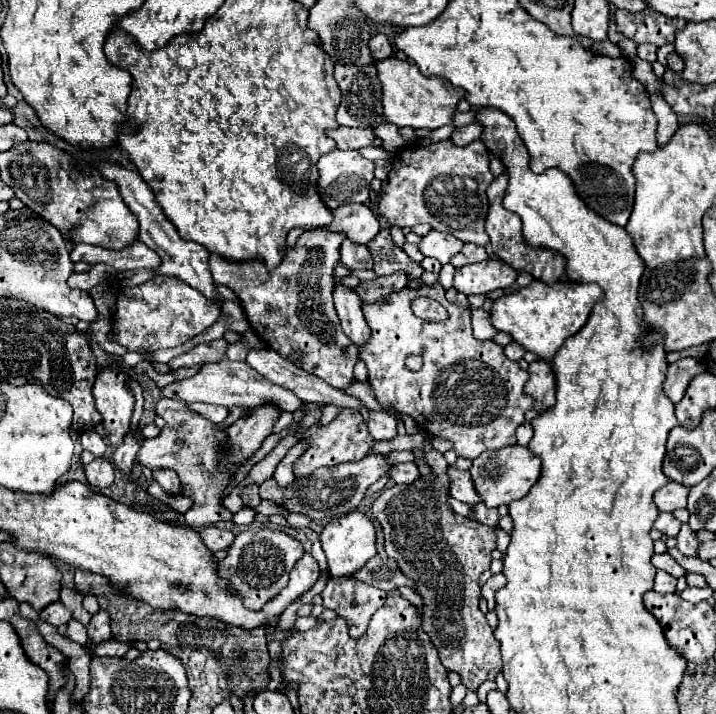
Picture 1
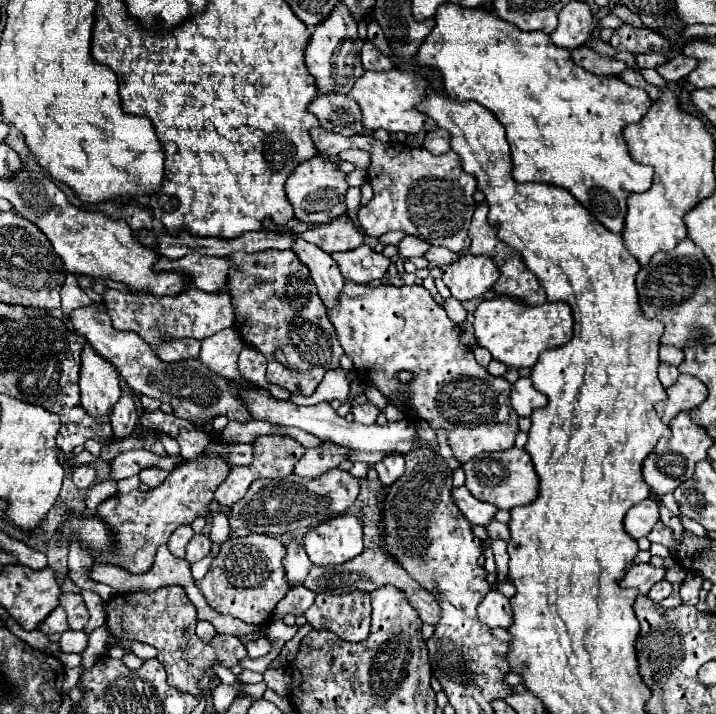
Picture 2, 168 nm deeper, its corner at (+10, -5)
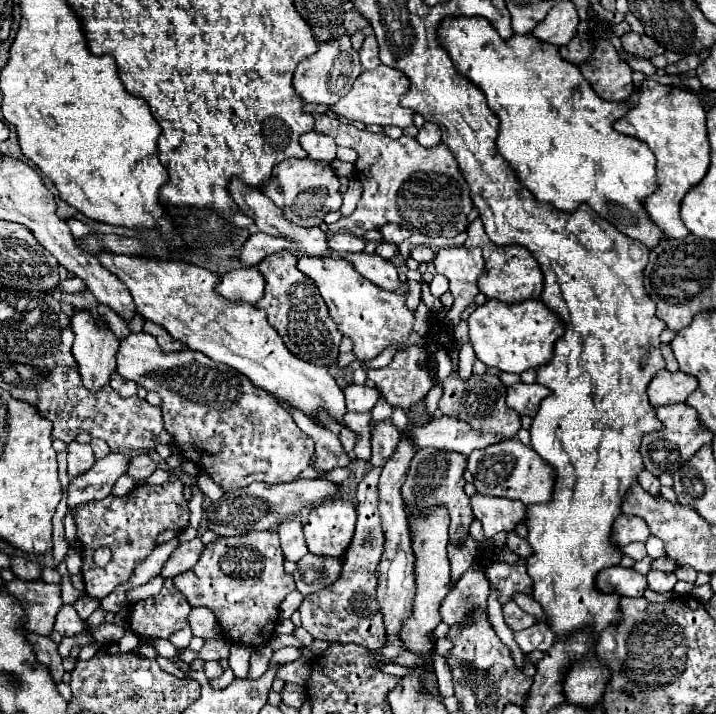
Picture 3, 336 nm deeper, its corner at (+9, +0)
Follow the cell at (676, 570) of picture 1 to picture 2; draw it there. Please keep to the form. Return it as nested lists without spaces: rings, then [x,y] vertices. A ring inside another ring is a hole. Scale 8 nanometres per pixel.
[[[635,564],[621,580],[621,586],[625,588],[633,586],[633,588],[639,588],[641,594],[647,594],[649,588],[653,588],[663,578],[665,578],[665,568],[653,568],[651,564]]]

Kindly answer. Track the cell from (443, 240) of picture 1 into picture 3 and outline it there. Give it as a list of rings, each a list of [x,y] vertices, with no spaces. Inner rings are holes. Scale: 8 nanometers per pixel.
[[[384,223],[384,227],[380,227],[380,233],[386,243],[394,243],[394,245],[400,245],[404,239],[412,235],[408,229],[402,229],[400,225],[394,225],[394,223]]]

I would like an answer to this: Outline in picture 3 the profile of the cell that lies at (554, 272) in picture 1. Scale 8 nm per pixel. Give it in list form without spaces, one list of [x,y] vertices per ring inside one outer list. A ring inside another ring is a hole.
[[[476,219],[474,223],[468,225],[468,239],[464,243],[466,247],[480,247],[484,253],[484,273],[478,277],[478,289],[480,293],[484,293],[488,299],[498,299],[502,303],[522,303],[526,299],[540,299],[542,293],[542,283],[544,283],[544,275],[536,263],[536,259],[532,259],[530,251],[526,251],[526,247],[520,245],[510,245],[510,247],[498,247],[492,245],[486,239],[482,221]]]

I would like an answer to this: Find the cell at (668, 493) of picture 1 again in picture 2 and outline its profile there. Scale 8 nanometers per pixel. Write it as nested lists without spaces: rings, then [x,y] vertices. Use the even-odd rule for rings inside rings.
[[[647,498],[643,502],[639,502],[637,506],[633,506],[627,516],[625,516],[625,530],[639,540],[641,536],[647,536],[653,528],[653,524],[659,520],[659,510],[661,504],[657,504],[657,500]]]

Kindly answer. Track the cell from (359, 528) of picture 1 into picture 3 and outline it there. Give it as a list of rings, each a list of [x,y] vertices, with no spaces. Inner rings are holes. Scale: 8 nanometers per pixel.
[[[324,501],[314,507],[304,525],[306,547],[314,555],[344,555],[352,541],[356,509],[350,501]]]

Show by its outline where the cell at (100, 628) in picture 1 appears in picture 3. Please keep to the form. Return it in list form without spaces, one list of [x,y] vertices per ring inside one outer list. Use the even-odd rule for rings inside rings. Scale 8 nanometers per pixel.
[[[170,477],[164,485],[142,485],[126,497],[104,497],[100,501],[88,501],[74,509],[76,541],[82,543],[82,579],[86,593],[96,599],[104,599],[116,585],[130,579],[134,567],[142,563],[156,547],[156,537],[166,531],[182,531],[188,525],[188,503],[184,499],[184,483],[178,477]],[[98,547],[112,551],[112,561],[106,567],[98,567],[92,559]]]

